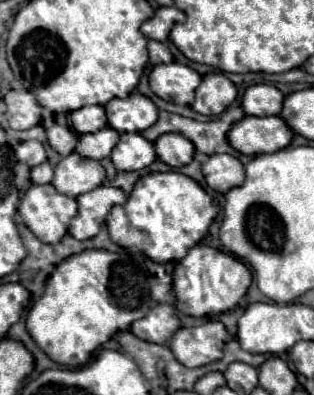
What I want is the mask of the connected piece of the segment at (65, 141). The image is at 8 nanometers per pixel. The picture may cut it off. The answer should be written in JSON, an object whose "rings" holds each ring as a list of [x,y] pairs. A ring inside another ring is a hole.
{"rings":[[[54,125],[48,129],[48,143],[54,151],[58,151],[60,155],[70,155],[78,143],[78,135],[70,129],[70,127],[64,127],[64,125]]]}

